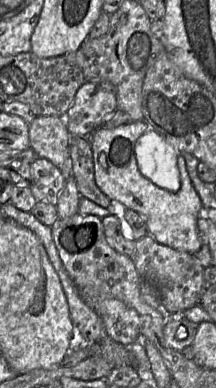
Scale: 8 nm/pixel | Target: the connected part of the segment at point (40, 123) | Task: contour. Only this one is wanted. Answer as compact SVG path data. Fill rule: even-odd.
M37 116L29 127L30 147L39 158L50 160L66 178L72 176L69 156L71 134L65 116Z

